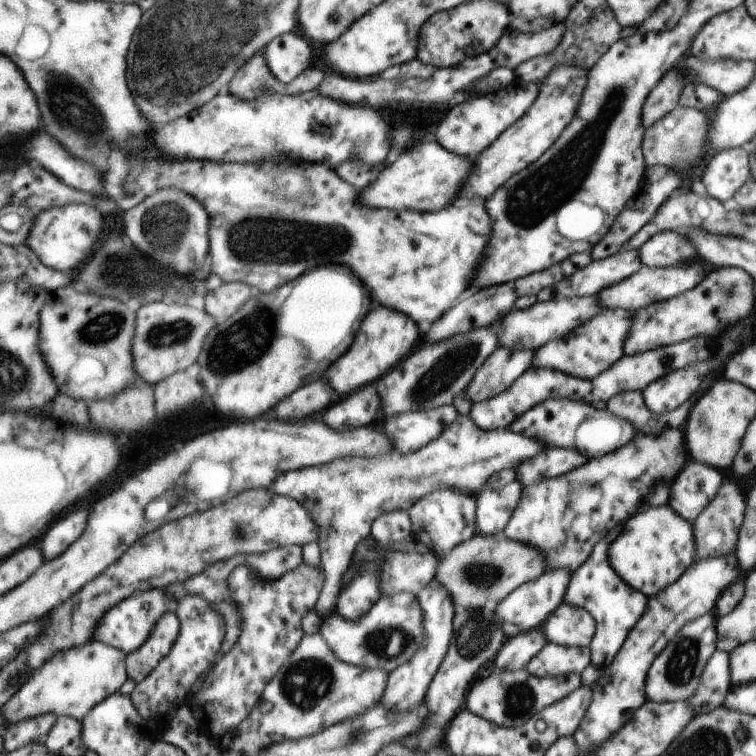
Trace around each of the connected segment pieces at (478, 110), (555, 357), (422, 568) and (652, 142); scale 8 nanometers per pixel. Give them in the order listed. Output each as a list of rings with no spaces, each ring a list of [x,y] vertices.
[[[516,79],[499,90],[475,95],[467,102],[453,102],[451,110],[439,120],[435,130],[435,141],[445,150],[458,154],[463,158],[475,159],[477,154],[511,126],[537,98],[538,85],[536,83],[523,83]]]
[[[602,308],[601,312],[585,325],[581,325],[566,337],[551,341],[534,351],[530,366],[561,371],[562,374],[583,380],[598,377],[623,357],[623,346],[627,334],[630,333],[632,321],[633,315],[629,310]]]
[[[387,550],[387,562],[379,576],[380,596],[398,592],[417,596],[423,586],[435,579],[439,558],[433,551],[420,554],[415,551]]]
[[[679,107],[659,118],[654,125],[645,130],[642,138],[642,155],[645,156],[645,168],[653,165],[667,167],[679,166],[683,162],[695,164],[705,156],[707,118],[705,112],[695,108]]]

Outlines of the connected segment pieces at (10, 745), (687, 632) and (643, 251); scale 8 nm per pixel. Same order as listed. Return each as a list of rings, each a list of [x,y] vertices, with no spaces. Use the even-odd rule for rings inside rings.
[[[49,713],[7,726],[3,731],[6,751],[13,752],[31,743],[45,744],[46,738],[57,724],[58,717],[55,713]]]
[[[709,612],[694,621],[686,622],[675,633],[673,640],[654,658],[653,664],[650,665],[646,676],[646,700],[655,703],[681,700],[687,702],[690,697],[694,696],[701,682],[702,673],[709,662],[709,656],[717,652],[715,628],[715,620]]]
[[[662,231],[647,238],[647,242],[643,242],[637,250],[642,267],[676,266],[699,258],[685,235],[670,231]]]

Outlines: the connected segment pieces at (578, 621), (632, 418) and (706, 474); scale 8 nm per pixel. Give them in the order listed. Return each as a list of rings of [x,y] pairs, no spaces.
[[[562,603],[549,614],[541,628],[547,643],[583,648],[593,640],[596,625],[586,610]]]
[[[639,390],[615,395],[606,402],[606,408],[613,416],[629,422],[637,433],[657,436],[665,429],[661,429],[661,426],[659,428],[647,428],[653,414],[645,406],[644,396]]]
[[[689,462],[670,484],[667,505],[686,522],[695,522],[717,496],[724,481],[721,476],[705,463]]]

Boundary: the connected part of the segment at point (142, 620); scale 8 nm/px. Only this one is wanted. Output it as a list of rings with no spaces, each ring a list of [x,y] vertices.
[[[151,589],[138,592],[114,606],[103,616],[96,628],[95,640],[117,647],[127,654],[139,650],[154,632],[159,619],[167,613],[167,604],[171,602],[171,594],[165,589]]]

